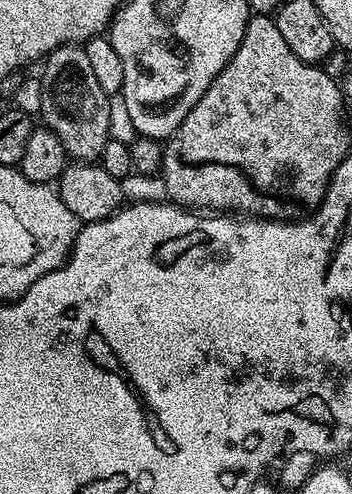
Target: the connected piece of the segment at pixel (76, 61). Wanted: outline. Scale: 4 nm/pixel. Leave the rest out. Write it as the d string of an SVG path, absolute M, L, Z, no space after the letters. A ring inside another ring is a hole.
M70 44L55 48L44 59L45 71L39 74L41 79L41 113L40 121L48 127L59 140L63 140L63 148L70 159L93 162L100 159L103 148L111 140L109 129L113 126L113 110L109 107L110 95L99 88L95 80L95 72L91 69L91 60L87 56L84 45Z

